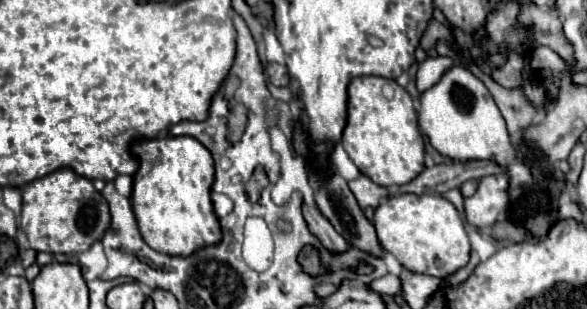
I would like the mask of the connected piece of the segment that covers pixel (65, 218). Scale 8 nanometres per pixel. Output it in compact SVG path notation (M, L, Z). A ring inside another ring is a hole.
M58 169L22 187L24 203L20 227L28 235L30 249L56 253L84 253L106 233L110 211L106 199L94 189L92 181L76 175L72 169Z

